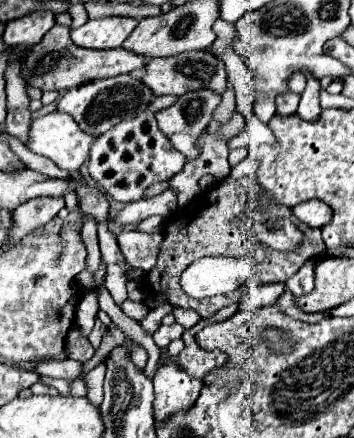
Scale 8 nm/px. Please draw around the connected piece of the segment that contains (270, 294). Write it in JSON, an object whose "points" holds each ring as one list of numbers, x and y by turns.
{"points":[[278,282,278,284,262,284,256,286,248,292,246,300,240,304,242,310,252,310,252,308,262,308,262,306,274,306,276,300,284,294,286,284]]}

